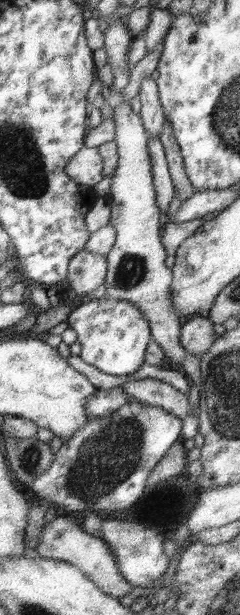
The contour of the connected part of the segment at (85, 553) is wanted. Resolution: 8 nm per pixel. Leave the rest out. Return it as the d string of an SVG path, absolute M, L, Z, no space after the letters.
M61 512L52 522L45 524L40 544L36 549L40 557L63 560L66 563L74 564L104 593L114 596L116 599L136 592L135 587L128 583L118 571L117 559L109 545L102 538L84 531L82 526L72 520L71 515L66 516L65 512Z

